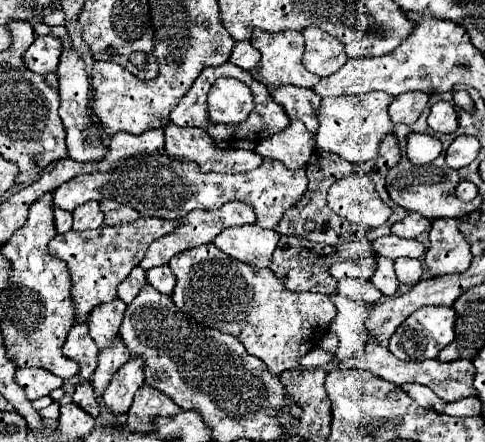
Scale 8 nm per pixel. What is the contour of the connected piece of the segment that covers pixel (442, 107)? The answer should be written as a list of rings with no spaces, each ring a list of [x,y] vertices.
[[[436,101],[436,103],[430,107],[428,125],[430,125],[434,131],[440,131],[440,133],[454,133],[456,127],[458,127],[458,113],[454,113],[452,103]]]

